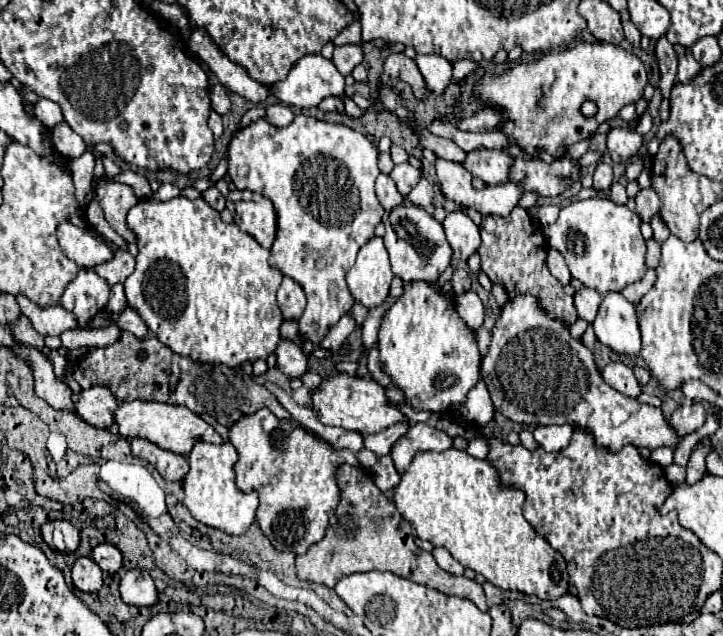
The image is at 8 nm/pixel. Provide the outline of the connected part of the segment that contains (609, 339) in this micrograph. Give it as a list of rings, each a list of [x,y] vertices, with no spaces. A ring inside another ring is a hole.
[[[609,292],[603,298],[593,330],[599,342],[617,354],[637,356],[641,352],[641,332],[635,306],[619,292]]]

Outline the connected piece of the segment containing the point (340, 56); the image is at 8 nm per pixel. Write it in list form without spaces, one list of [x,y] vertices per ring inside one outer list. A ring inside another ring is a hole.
[[[353,44],[339,46],[339,48],[335,48],[331,60],[333,60],[335,68],[337,68],[343,76],[347,76],[347,74],[351,74],[351,70],[353,70],[357,64],[361,64],[361,60],[363,60],[361,46],[353,46]]]

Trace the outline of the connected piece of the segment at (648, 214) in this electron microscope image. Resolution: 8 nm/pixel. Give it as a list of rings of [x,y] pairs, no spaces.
[[[653,188],[641,190],[635,198],[635,204],[637,204],[637,212],[639,212],[641,220],[645,220],[645,222],[649,222],[659,212],[659,198]]]

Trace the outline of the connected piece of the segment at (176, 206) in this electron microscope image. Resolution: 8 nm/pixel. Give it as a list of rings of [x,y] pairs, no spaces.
[[[177,196],[165,202],[139,200],[127,214],[127,228],[135,234],[139,246],[135,272],[125,280],[127,304],[145,318],[151,334],[167,348],[195,362],[225,366],[239,366],[259,358],[267,360],[267,356],[275,352],[279,328],[283,324],[275,294],[283,280],[283,272],[269,264],[269,250],[241,232],[235,222],[225,224],[219,218],[219,212],[203,198],[189,200]]]

